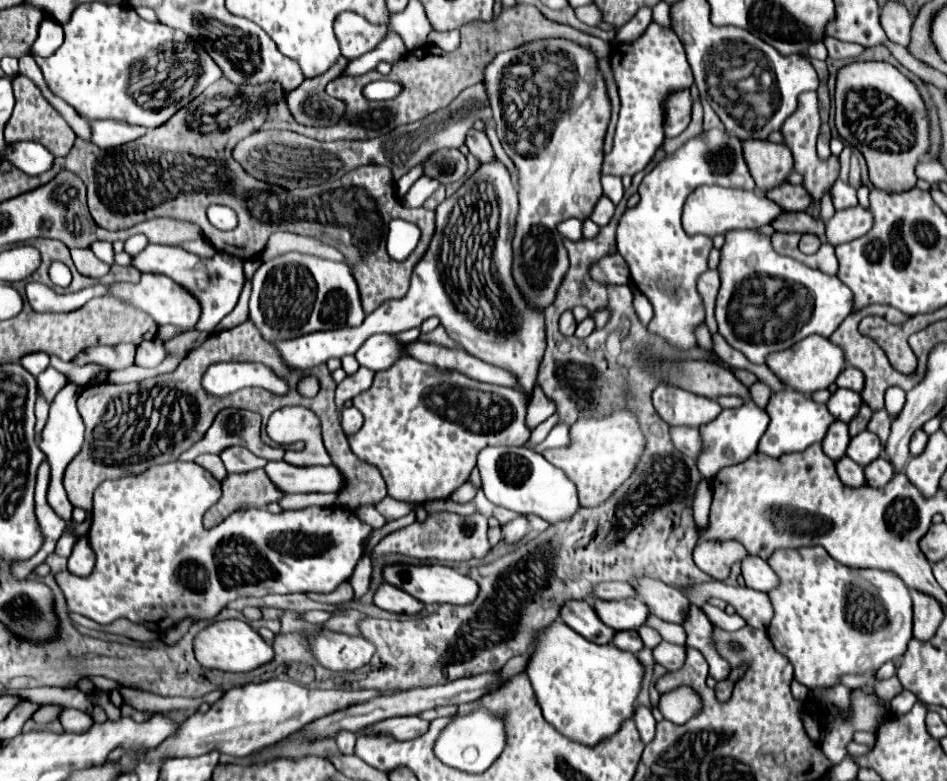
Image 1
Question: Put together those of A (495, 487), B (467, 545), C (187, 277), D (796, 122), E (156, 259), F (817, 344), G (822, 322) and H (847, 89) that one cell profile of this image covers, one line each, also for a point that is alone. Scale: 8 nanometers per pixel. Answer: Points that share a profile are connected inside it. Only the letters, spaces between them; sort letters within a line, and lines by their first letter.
A
B
C E
D
F
G
H

